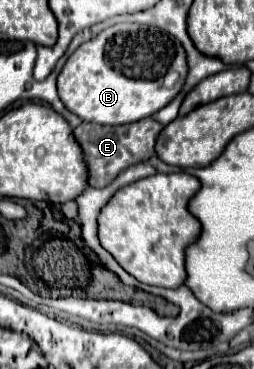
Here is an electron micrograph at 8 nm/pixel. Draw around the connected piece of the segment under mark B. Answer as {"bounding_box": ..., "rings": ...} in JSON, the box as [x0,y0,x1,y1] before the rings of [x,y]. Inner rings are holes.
{"bounding_box":[58,22,188,126],"rings":[[[122,22],[122,24],[114,24],[102,30],[96,38],[84,42],[68,58],[64,70],[58,76],[58,94],[60,94],[60,100],[66,104],[66,108],[74,112],[76,116],[80,116],[84,122],[106,124],[106,126],[132,124],[132,122],[150,118],[152,114],[162,110],[166,104],[170,104],[176,98],[176,94],[182,90],[186,74],[188,74],[186,50],[176,36],[150,24]],[[168,72],[176,72],[180,76],[172,88],[164,86],[164,78]]]}

